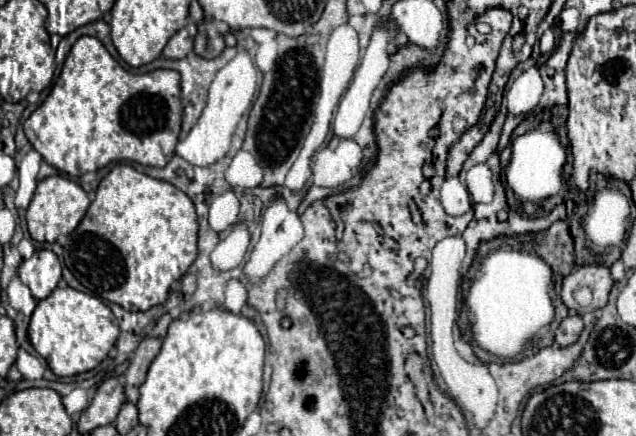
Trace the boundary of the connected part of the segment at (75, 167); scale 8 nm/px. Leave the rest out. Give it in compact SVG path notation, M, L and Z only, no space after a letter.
M82 36L72 46L64 68L48 94L48 98L24 122L24 134L32 148L60 172L72 178L84 172L96 172L110 162L138 162L142 166L166 166L180 134L182 102L180 102L180 74L176 70L154 70L150 74L126 72L102 46L98 38Z

